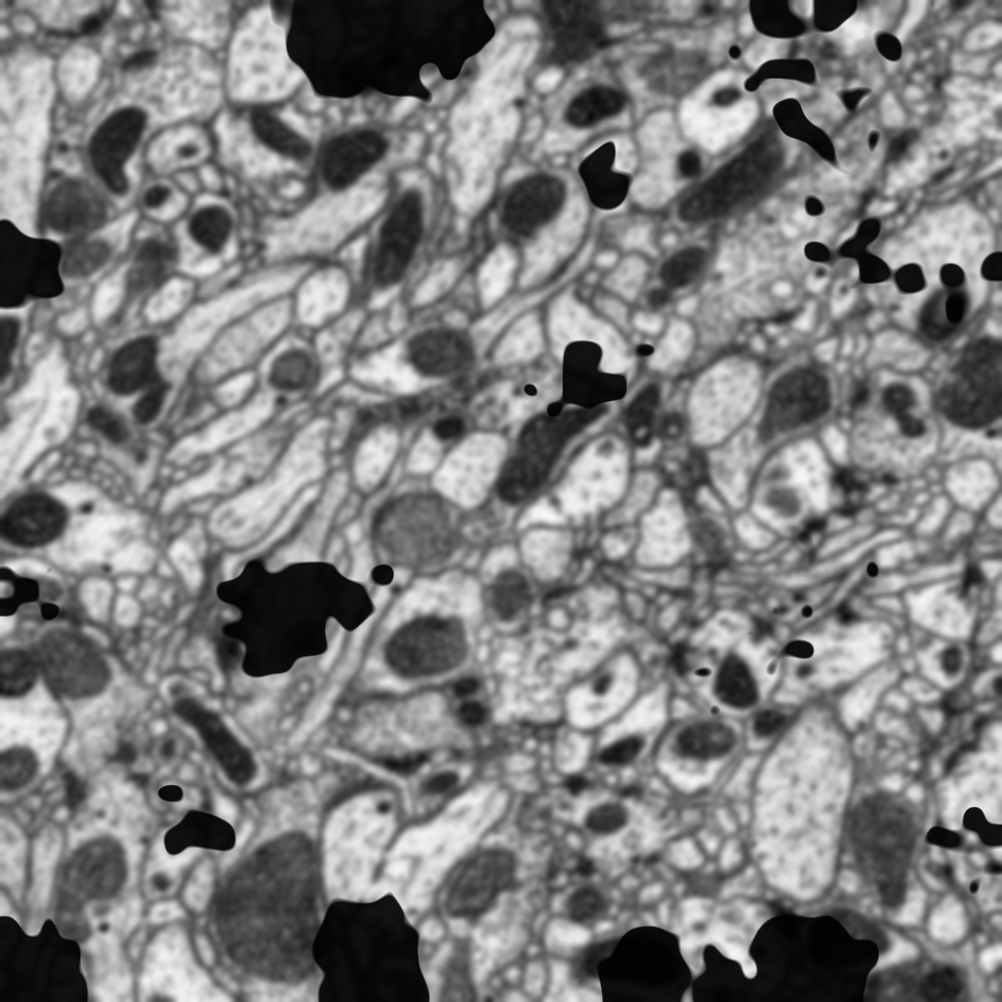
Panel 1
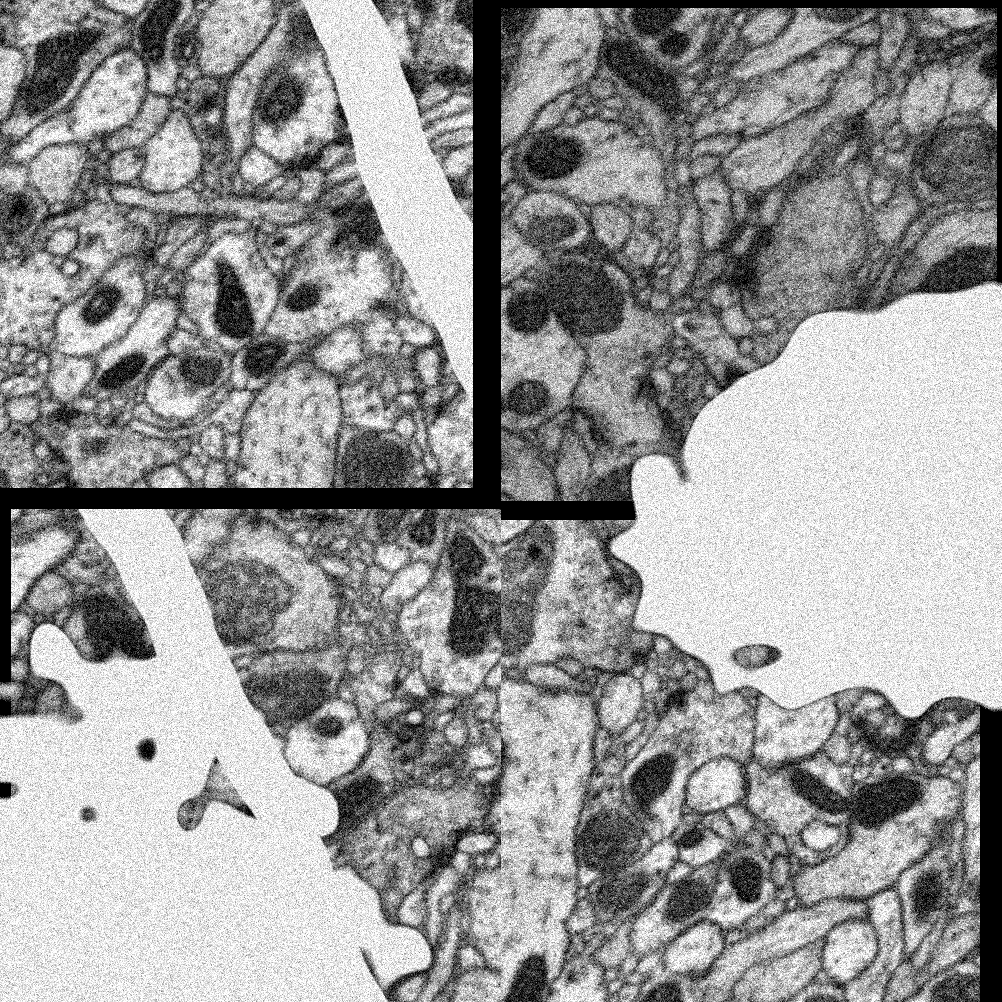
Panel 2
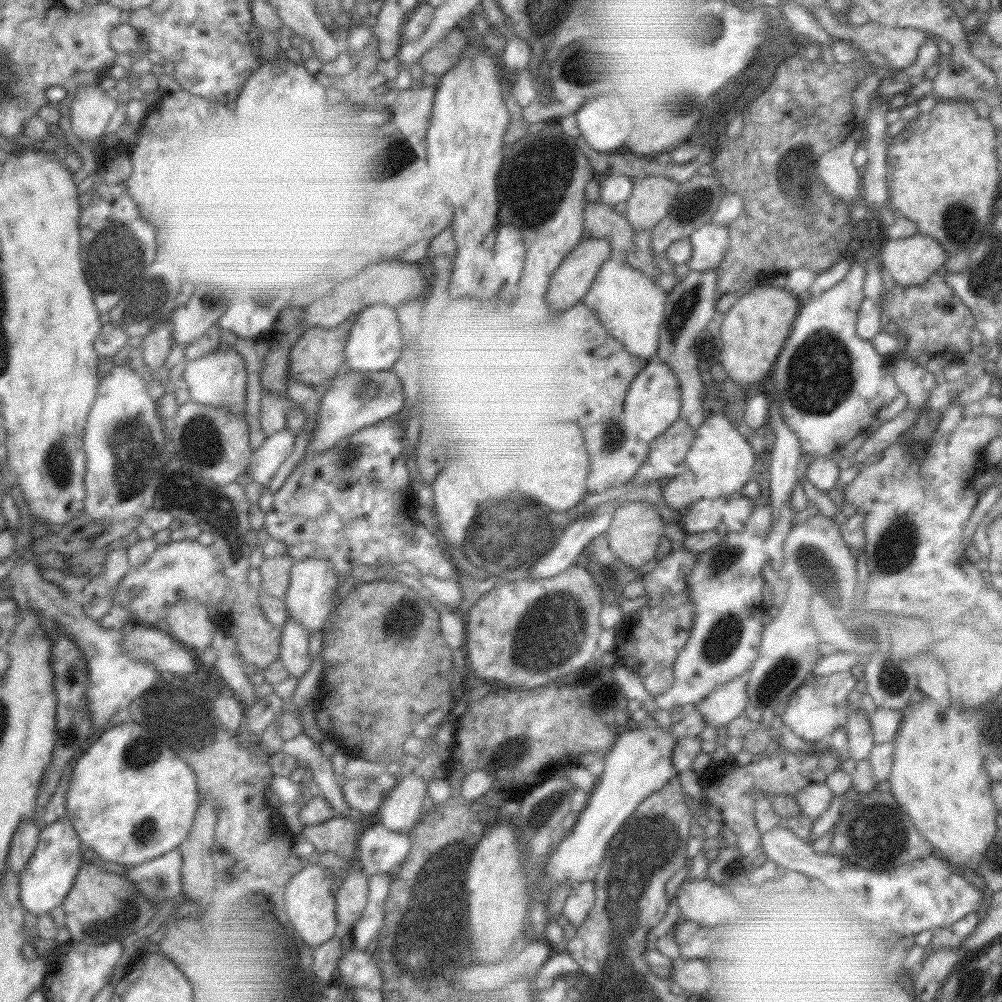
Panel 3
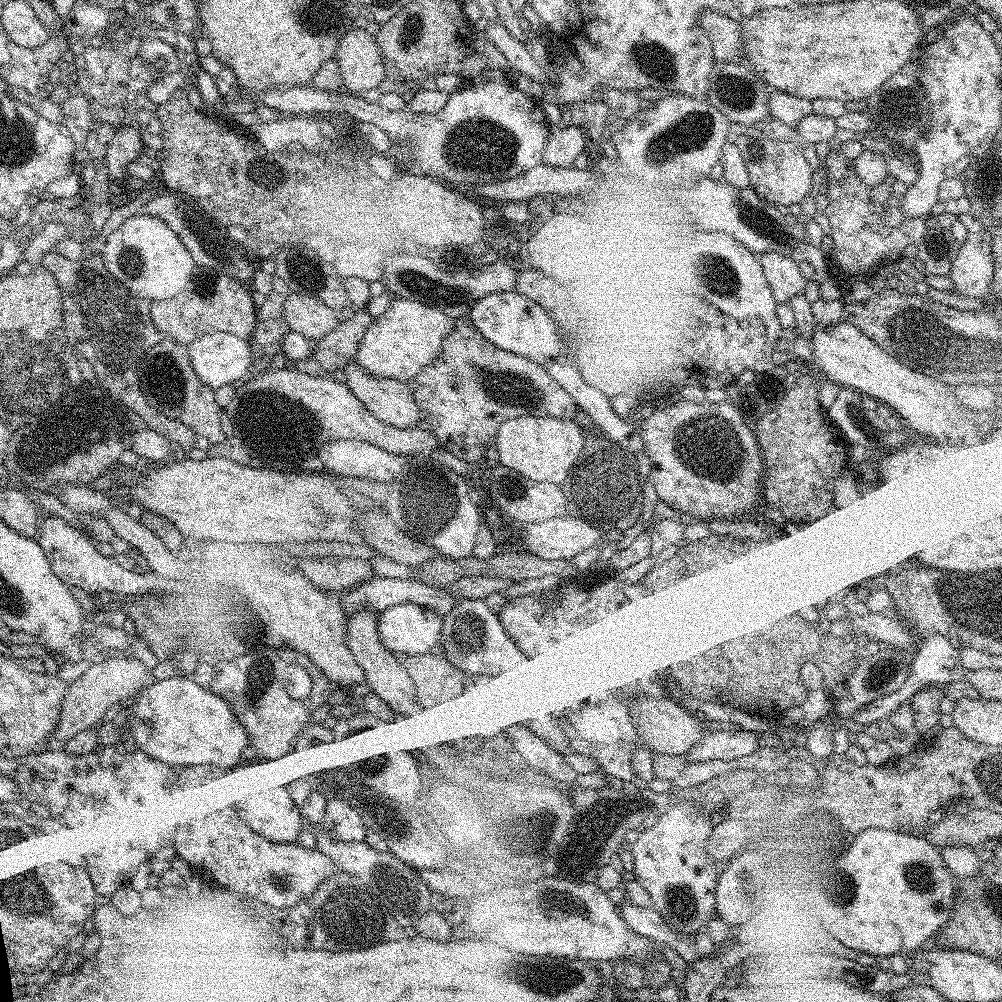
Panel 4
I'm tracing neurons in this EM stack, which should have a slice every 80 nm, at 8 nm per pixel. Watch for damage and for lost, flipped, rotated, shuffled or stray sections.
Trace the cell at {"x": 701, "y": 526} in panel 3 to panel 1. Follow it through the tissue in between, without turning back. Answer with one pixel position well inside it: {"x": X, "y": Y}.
{"x": 614, "y": 545}

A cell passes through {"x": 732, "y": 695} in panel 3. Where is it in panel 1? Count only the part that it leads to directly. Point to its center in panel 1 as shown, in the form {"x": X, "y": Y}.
{"x": 571, "y": 750}

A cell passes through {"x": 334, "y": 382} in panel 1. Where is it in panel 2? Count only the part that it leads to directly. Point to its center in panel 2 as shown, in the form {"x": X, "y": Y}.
{"x": 864, "y": 994}

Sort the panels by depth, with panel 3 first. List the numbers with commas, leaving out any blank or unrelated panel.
3, 4, 2, 1

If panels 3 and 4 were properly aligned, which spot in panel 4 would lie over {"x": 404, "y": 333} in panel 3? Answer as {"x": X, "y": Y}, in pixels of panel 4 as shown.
{"x": 409, "y": 599}

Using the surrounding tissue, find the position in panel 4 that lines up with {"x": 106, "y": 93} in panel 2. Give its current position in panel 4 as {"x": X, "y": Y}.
{"x": 523, "y": 333}

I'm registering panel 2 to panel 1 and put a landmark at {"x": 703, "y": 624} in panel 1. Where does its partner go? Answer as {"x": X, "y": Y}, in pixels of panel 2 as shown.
{"x": 202, "y": 252}

